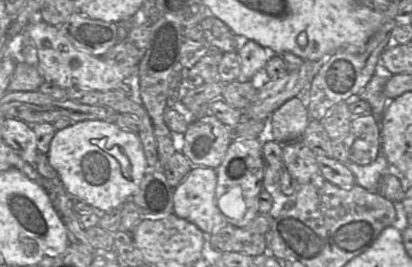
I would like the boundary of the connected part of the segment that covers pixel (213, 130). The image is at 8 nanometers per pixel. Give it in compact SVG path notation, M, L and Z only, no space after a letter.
M205 113L187 126L183 153L192 166L216 170L222 163L232 141L233 128L215 116Z

